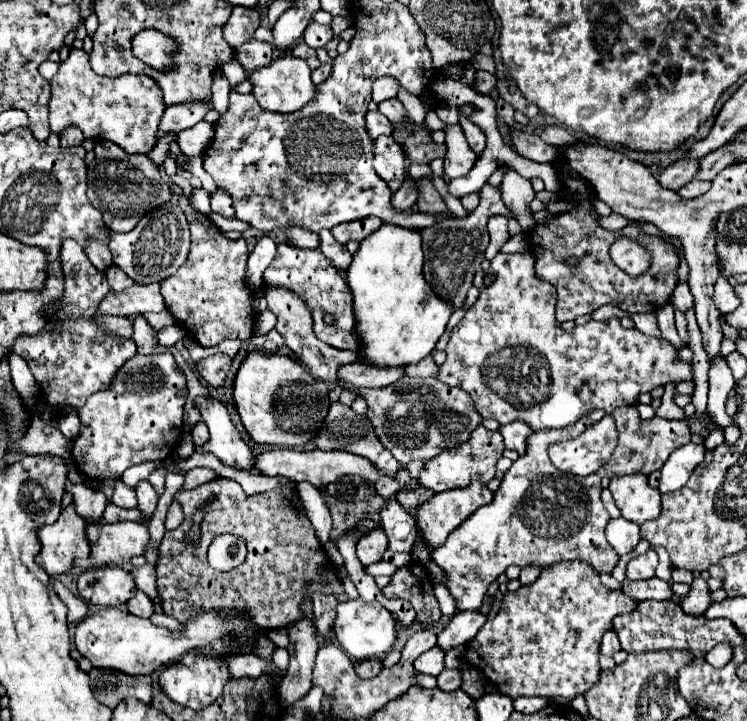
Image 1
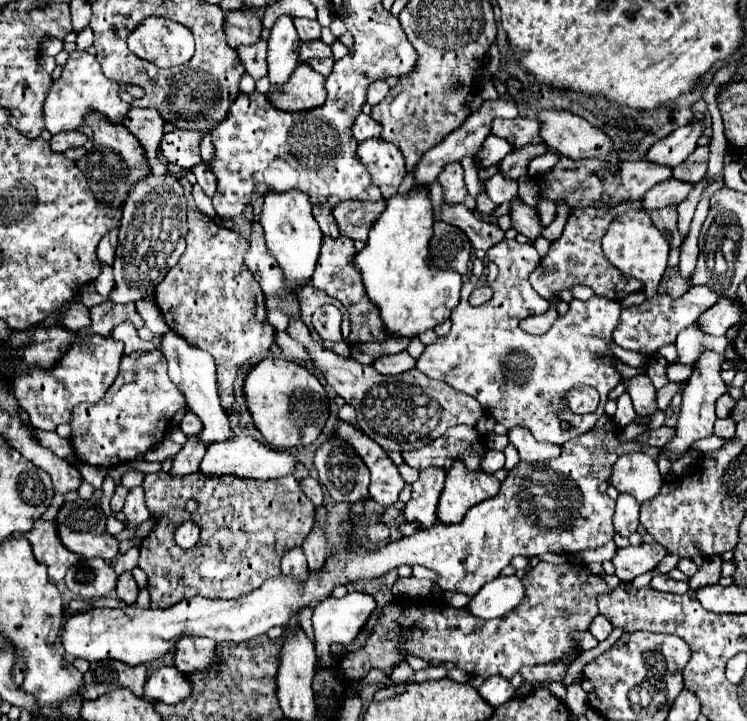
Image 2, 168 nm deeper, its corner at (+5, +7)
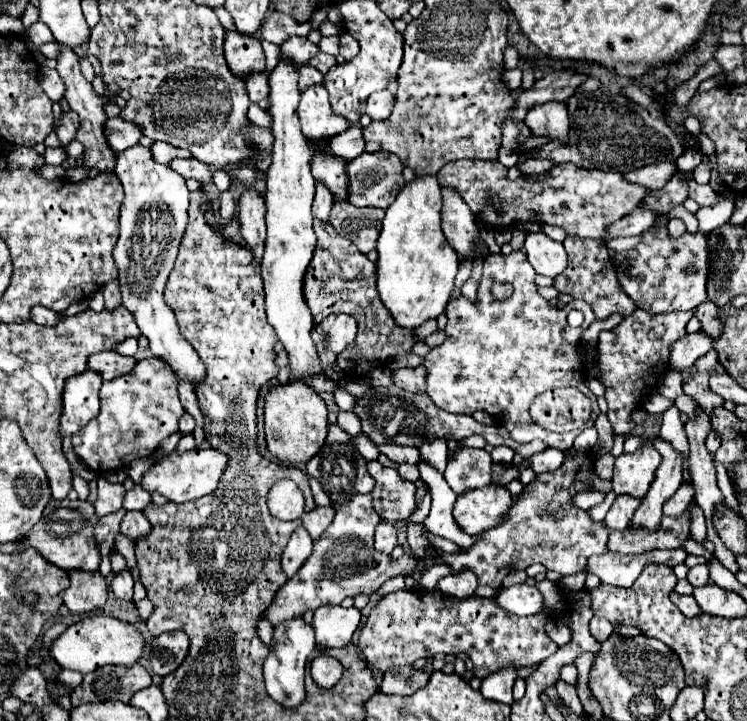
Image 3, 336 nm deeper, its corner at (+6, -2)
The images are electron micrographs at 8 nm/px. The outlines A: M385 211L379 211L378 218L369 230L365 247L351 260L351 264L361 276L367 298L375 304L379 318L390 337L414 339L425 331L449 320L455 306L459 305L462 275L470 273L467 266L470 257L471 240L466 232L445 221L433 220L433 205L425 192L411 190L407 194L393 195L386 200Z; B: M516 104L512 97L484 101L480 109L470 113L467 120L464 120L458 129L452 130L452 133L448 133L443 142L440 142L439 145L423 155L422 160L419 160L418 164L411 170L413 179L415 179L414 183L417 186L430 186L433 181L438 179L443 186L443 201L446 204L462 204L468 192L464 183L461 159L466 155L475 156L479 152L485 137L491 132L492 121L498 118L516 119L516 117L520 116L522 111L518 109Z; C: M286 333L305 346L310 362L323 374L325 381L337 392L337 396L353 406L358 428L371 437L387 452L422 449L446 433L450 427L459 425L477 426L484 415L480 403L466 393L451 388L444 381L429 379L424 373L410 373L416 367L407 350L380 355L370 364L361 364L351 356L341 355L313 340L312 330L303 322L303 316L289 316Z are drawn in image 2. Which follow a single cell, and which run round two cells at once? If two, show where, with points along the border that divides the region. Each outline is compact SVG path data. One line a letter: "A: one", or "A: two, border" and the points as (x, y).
A: two, border (434, 222), (428, 241), (428, 261), (443, 269), (453, 269), (461, 275)
B: two, border (460, 162), (454, 160), (446, 164), (437, 176), (438, 178)
C: two, border (370, 363), (383, 374), (408, 372)

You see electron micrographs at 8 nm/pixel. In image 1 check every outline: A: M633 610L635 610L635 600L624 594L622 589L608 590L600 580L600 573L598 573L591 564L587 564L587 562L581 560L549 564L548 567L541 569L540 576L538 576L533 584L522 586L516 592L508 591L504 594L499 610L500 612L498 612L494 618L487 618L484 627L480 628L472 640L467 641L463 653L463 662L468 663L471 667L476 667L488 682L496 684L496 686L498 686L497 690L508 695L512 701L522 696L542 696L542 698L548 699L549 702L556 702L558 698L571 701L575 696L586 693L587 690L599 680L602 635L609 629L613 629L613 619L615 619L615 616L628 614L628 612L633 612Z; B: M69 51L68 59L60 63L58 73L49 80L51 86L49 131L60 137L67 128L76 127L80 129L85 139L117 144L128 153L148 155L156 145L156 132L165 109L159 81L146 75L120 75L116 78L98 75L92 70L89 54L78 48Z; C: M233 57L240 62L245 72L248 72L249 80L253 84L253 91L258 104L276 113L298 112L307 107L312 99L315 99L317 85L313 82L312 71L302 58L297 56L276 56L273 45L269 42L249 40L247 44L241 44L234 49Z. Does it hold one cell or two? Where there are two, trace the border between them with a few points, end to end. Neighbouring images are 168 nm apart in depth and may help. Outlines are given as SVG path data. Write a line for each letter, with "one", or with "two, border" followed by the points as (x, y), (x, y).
A: one
B: one
C: two, border (276, 56), (267, 66), (258, 67), (249, 75)

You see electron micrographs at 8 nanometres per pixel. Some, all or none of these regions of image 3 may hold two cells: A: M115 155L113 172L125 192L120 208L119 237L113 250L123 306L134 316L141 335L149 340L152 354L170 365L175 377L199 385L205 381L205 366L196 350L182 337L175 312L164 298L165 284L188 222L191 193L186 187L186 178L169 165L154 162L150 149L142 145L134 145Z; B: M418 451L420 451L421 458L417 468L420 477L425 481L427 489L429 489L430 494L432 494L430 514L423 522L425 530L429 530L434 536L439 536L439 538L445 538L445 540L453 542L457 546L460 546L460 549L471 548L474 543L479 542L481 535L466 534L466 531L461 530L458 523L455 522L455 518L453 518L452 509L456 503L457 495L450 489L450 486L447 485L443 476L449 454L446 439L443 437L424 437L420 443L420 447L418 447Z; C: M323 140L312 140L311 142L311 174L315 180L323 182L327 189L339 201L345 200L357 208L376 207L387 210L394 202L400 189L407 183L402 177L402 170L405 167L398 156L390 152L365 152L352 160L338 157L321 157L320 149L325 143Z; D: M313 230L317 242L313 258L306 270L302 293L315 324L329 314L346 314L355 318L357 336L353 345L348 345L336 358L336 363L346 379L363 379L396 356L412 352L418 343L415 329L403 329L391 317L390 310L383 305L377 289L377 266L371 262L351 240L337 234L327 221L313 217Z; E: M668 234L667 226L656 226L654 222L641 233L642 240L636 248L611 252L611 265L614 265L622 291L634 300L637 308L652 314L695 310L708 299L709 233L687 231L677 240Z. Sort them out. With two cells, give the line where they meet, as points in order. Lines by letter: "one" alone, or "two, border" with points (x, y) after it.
A: one
B: two, border (421, 458), (432, 465), (442, 473)
C: two, border (347, 161), (344, 168), (348, 178), (345, 199)
D: one
E: one

